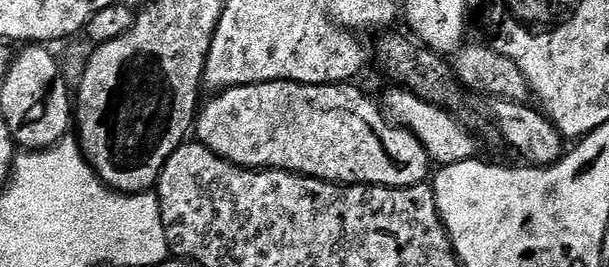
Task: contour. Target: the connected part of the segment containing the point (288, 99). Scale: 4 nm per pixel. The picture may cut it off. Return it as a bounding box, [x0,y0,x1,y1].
[194,82,430,186]

